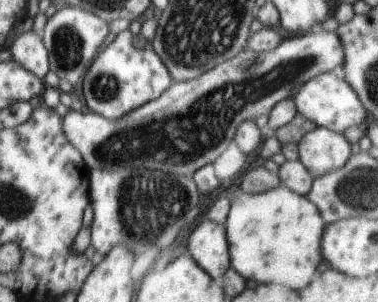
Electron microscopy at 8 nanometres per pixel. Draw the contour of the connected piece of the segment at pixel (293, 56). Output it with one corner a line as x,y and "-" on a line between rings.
320,31
319,33
306,32
297,36
284,36
280,45
277,45
272,51
264,53
256,53
256,51
247,50
238,52
231,60
219,63
216,67
212,67
207,72
202,73
198,77
183,82
175,82
171,84
171,87
162,93
160,97
155,100
148,101
147,104
140,106
128,112
126,116
118,117
118,119
108,119
102,117
99,113
90,111
89,113
82,113
82,111
69,109
68,113
64,115
64,133
67,133
68,139
72,142
72,145
76,146
76,149
83,153
84,159
91,169
116,169
116,168
130,168
137,170
158,170
166,173
172,173
172,175
192,175
197,169
203,168
206,164
211,164
218,155
228,147
230,143
230,137
235,137
234,131
238,128
243,121
255,121
260,115
266,115
280,99
284,99
290,91
298,91
298,88
307,83
308,79
316,77
324,72
332,72
339,70
343,65
343,42
340,41
339,34
335,31

